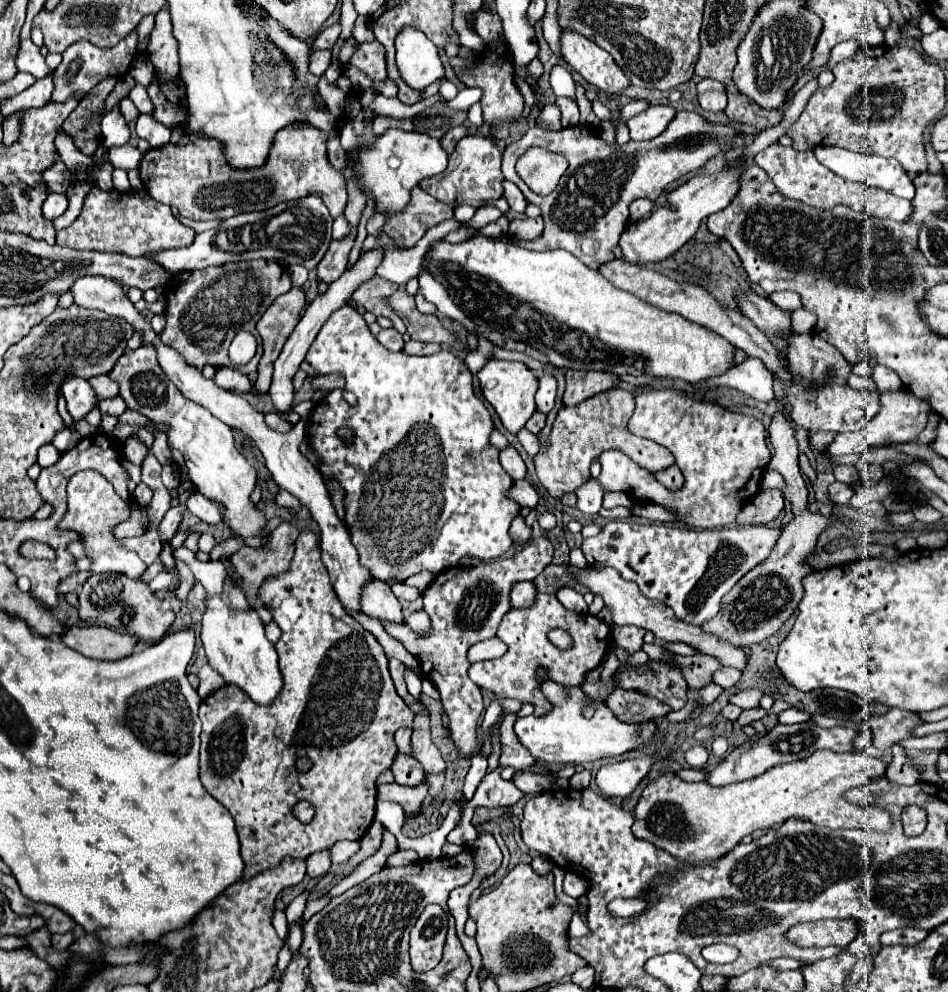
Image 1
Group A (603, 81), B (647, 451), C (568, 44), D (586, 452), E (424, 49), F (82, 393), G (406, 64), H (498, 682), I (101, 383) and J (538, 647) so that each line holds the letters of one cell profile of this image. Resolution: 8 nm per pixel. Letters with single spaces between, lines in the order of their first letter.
A C
B D
E G
F
H J
I

